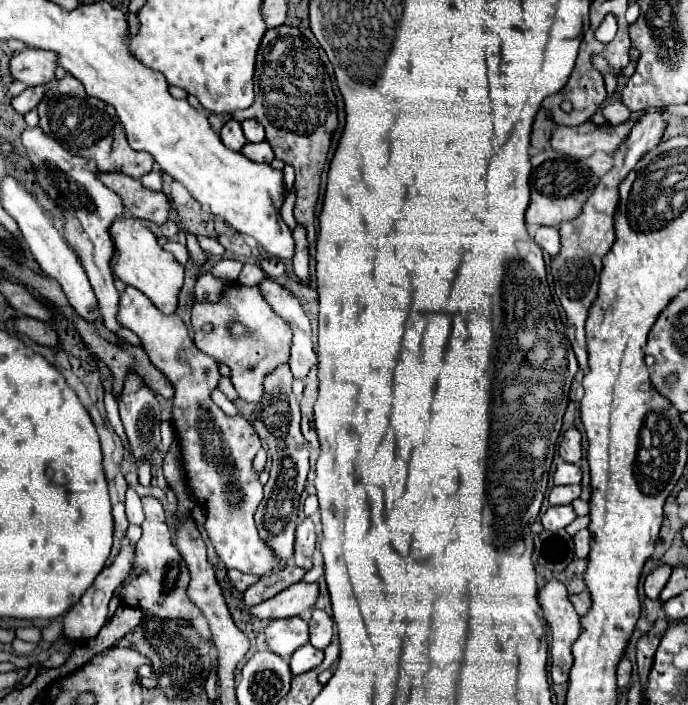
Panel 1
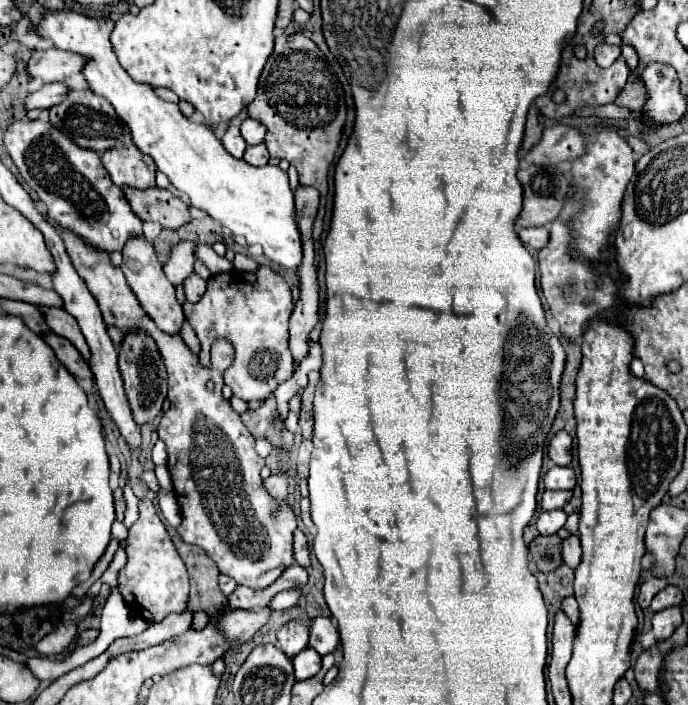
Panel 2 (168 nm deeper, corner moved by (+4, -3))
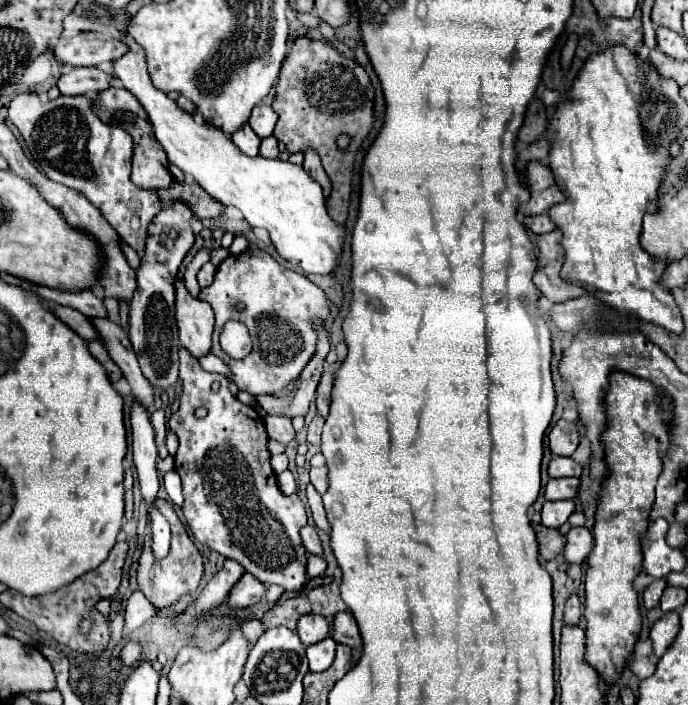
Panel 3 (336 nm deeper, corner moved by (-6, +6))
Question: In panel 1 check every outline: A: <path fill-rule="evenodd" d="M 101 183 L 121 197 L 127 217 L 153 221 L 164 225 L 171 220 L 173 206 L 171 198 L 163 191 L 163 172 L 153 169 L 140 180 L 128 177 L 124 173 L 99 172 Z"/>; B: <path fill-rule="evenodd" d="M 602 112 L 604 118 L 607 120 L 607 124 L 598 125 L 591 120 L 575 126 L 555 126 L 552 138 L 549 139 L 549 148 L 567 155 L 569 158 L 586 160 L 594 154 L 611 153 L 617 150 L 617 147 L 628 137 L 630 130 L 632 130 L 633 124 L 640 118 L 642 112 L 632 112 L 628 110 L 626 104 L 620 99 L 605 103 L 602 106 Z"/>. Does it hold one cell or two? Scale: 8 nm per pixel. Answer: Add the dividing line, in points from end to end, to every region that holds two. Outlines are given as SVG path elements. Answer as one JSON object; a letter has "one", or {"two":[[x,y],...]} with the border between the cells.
{"A":{"two":[[138,180],[145,186],[162,190]]},"B":{"two":[[633,112],[625,122],[618,124],[608,123]]}}

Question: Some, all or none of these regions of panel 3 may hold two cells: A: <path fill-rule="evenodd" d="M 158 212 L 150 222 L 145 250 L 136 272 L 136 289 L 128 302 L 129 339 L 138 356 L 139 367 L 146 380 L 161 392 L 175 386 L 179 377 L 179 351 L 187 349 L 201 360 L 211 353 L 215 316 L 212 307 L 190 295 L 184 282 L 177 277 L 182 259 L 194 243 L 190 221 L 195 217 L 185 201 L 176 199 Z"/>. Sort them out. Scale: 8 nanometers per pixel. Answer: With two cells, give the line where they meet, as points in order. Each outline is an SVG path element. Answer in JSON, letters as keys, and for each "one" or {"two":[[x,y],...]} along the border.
{"A":{"two":[[177,277],[174,281],[174,316],[178,329],[178,340],[182,347]]}}

